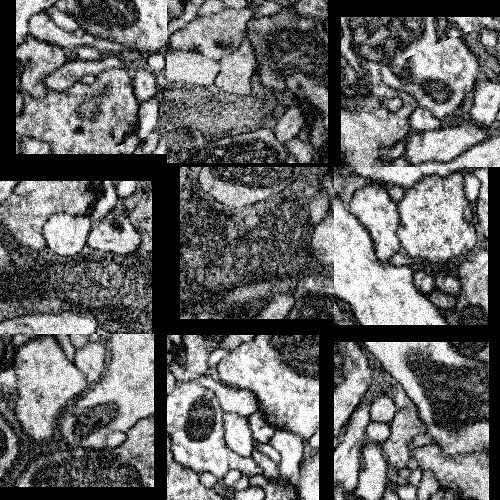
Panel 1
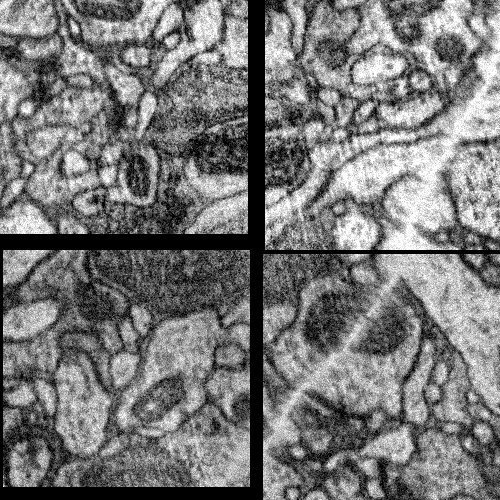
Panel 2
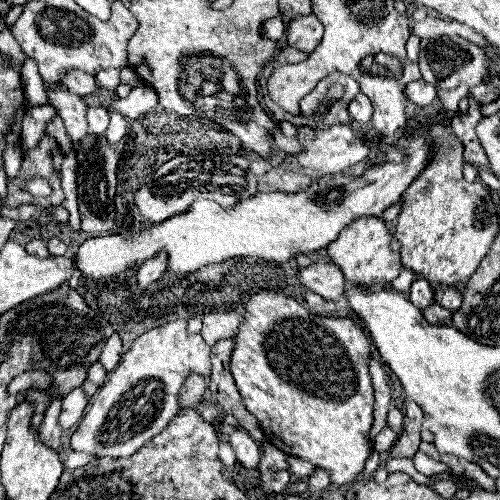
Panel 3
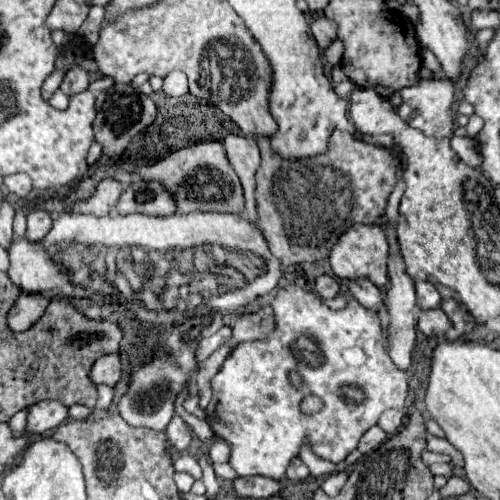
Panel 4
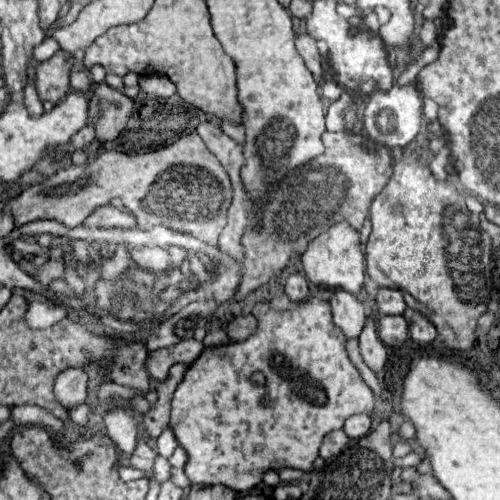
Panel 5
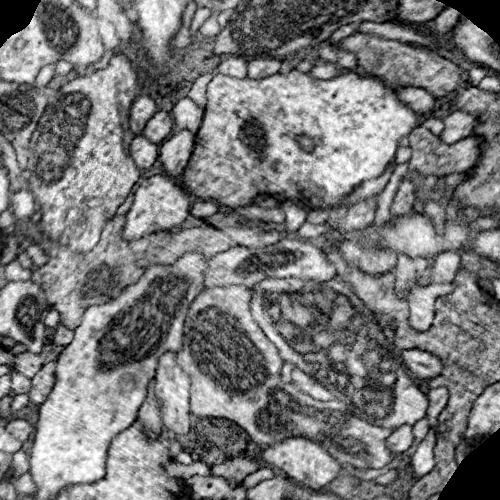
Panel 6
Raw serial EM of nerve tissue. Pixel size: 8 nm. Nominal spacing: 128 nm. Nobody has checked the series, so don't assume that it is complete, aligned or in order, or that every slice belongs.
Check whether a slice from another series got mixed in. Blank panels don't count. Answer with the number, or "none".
none

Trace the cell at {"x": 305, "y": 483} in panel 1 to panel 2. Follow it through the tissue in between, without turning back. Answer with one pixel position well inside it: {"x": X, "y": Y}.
{"x": 416, "y": 410}

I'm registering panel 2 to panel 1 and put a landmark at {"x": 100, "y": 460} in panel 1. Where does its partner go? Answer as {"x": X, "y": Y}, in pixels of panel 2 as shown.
{"x": 144, "y": 459}

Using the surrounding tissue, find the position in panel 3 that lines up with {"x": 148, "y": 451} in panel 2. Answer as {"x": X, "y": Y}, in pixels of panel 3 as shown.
{"x": 99, "y": 484}

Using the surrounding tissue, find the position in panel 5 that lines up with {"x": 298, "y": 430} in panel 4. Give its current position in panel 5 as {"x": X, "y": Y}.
{"x": 265, "y": 434}

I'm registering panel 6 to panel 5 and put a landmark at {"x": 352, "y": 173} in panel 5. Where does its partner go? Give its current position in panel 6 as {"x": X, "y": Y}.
{"x": 83, "y": 278}

